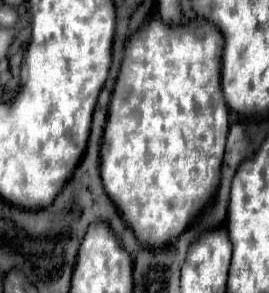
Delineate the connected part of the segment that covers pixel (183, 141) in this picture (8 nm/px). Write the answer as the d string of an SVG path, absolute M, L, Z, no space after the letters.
M152 18L124 44L124 58L114 84L100 150L102 182L136 238L146 246L166 246L176 240L218 190L230 127L229 109L220 92L222 50L224 36L220 28L208 22L200 24L198 20L172 26Z

